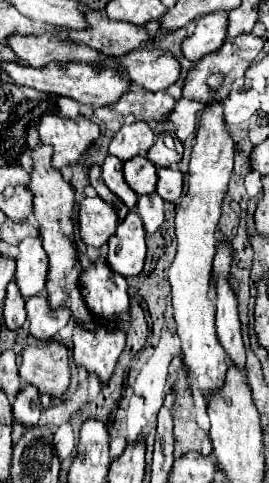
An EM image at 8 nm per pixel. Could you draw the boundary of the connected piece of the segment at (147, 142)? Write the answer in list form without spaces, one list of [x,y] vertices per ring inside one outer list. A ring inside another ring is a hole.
[[[135,122],[131,126],[123,126],[109,144],[109,154],[119,160],[129,160],[133,156],[145,156],[147,150],[155,144],[155,134],[145,122]]]

